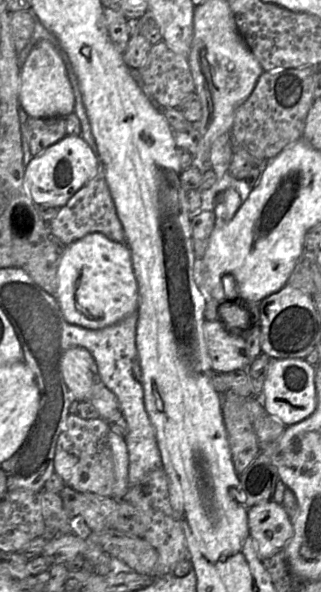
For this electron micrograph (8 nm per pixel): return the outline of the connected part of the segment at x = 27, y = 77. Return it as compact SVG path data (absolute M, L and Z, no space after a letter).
M47 41L38 42L20 68L19 105L29 117L66 117L74 111L74 94L65 63Z

